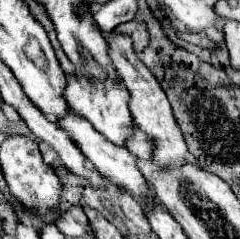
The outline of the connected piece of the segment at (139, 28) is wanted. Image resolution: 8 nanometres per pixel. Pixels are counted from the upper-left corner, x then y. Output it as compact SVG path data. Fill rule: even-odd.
M134 19L134 21L128 21L128 23L120 25L116 29L116 33L128 35L132 39L132 45L134 45L136 53L142 53L142 49L148 45L148 31L146 31L146 27L140 19Z

